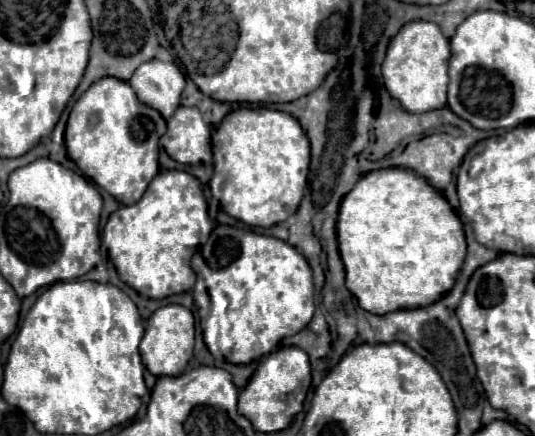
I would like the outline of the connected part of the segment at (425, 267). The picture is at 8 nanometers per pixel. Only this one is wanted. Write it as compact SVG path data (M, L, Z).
M405 168L375 170L355 184L341 202L337 240L347 270L347 288L357 296L359 306L373 314L385 314L399 308L419 308L437 302L453 288L467 252L463 224L456 211L425 178Z

